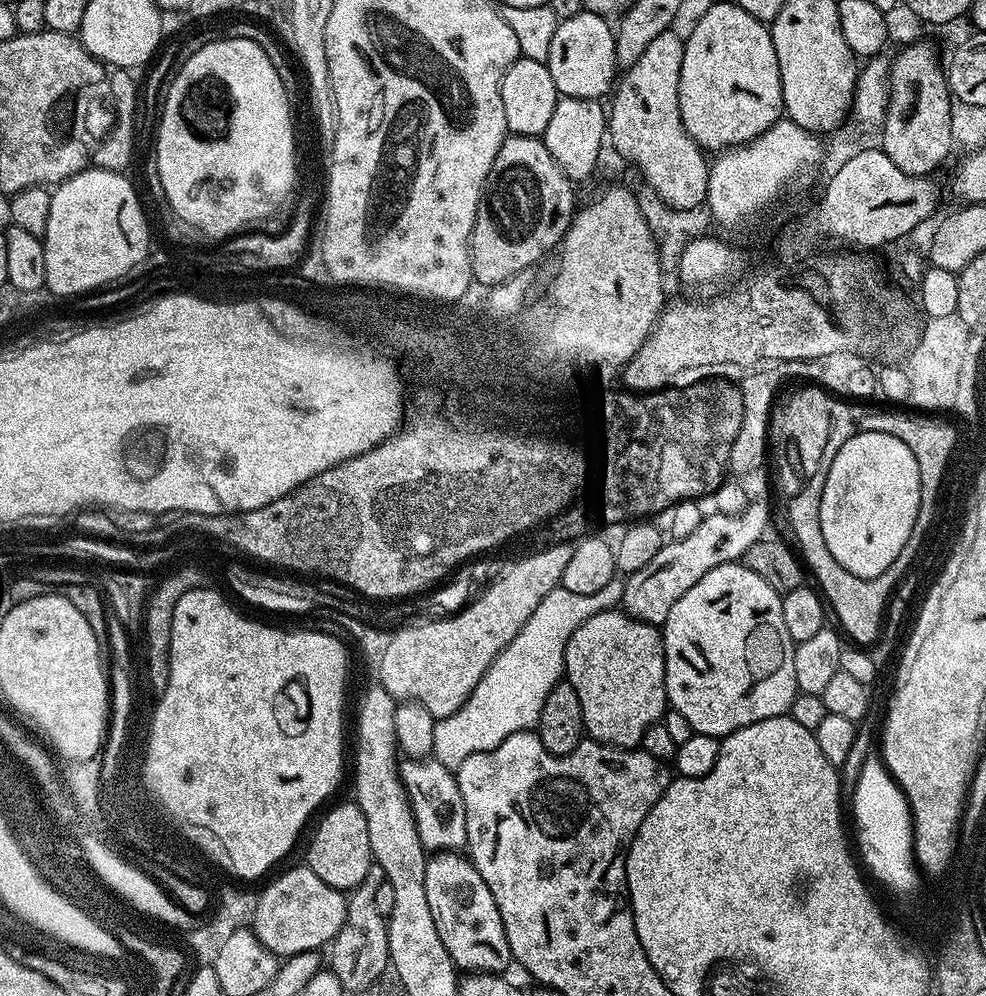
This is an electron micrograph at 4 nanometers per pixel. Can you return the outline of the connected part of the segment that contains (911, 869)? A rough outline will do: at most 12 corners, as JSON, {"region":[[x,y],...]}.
{"region":[[879,751],[850,807],[863,867],[893,897],[917,887],[912,808]]}

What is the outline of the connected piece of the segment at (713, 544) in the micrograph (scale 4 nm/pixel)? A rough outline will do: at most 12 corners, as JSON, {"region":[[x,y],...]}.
{"region":[[768,508],[709,511],[627,573],[623,611],[662,626],[714,566],[765,539]]}

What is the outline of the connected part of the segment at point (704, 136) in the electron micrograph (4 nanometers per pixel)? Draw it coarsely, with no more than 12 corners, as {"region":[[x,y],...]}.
{"region":[[734,2],[686,32],[678,110],[712,154],[785,111],[769,25]]}

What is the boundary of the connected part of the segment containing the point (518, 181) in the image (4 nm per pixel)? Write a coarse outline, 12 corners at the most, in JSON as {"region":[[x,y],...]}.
{"region":[[508,135],[470,245],[501,284],[559,245],[578,203],[541,137]]}

